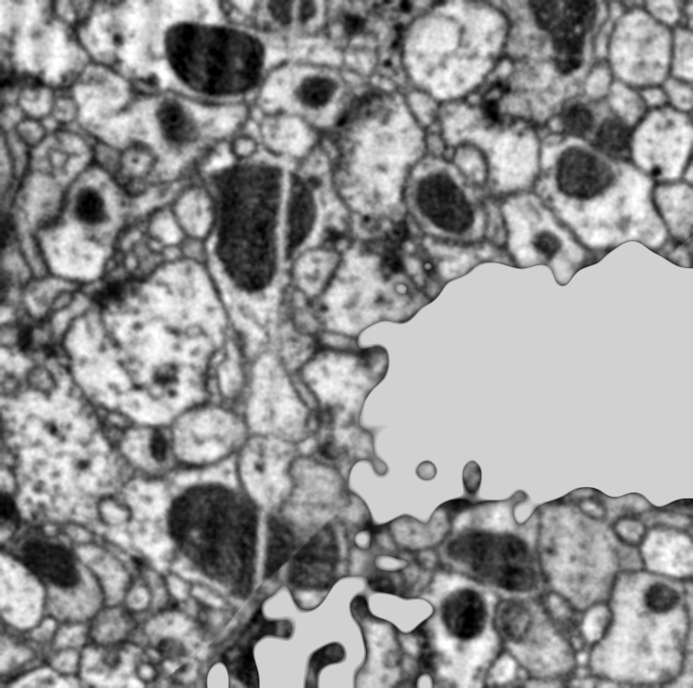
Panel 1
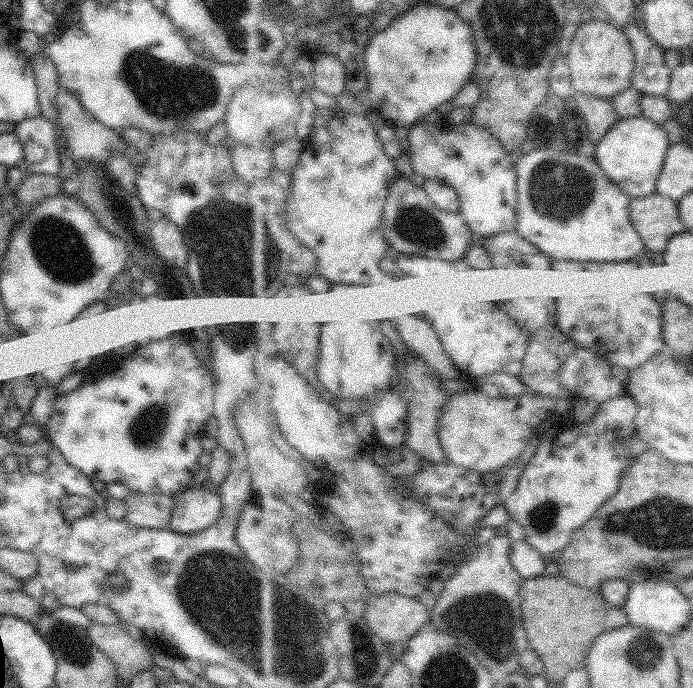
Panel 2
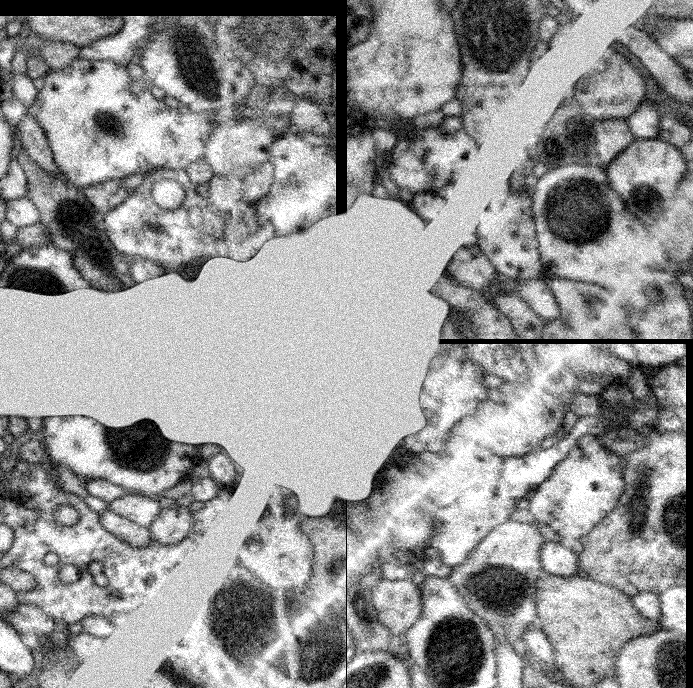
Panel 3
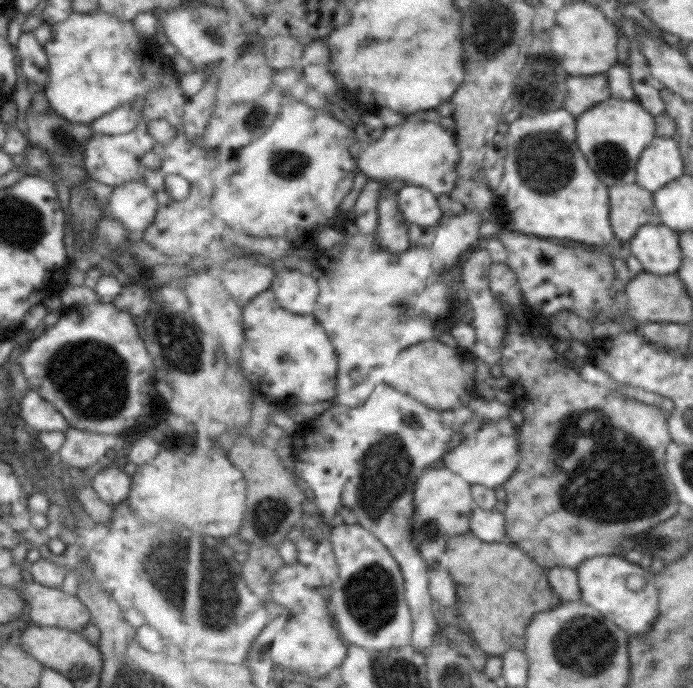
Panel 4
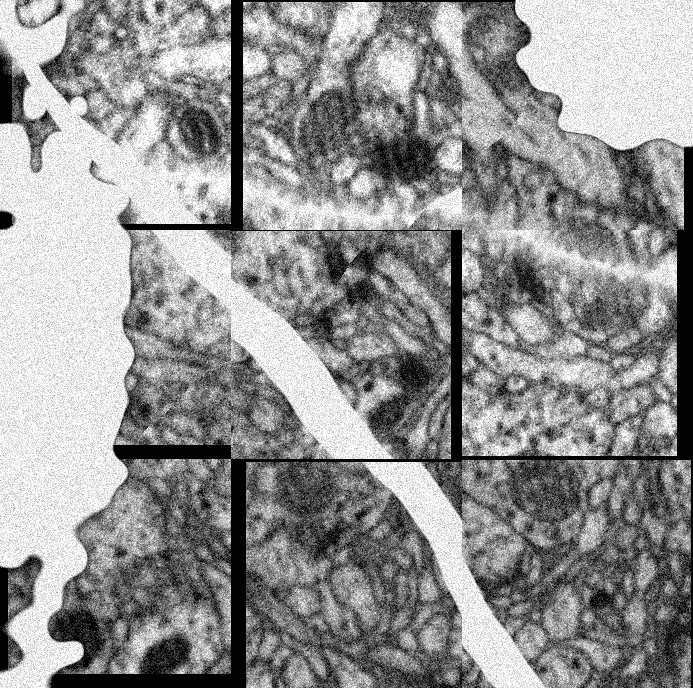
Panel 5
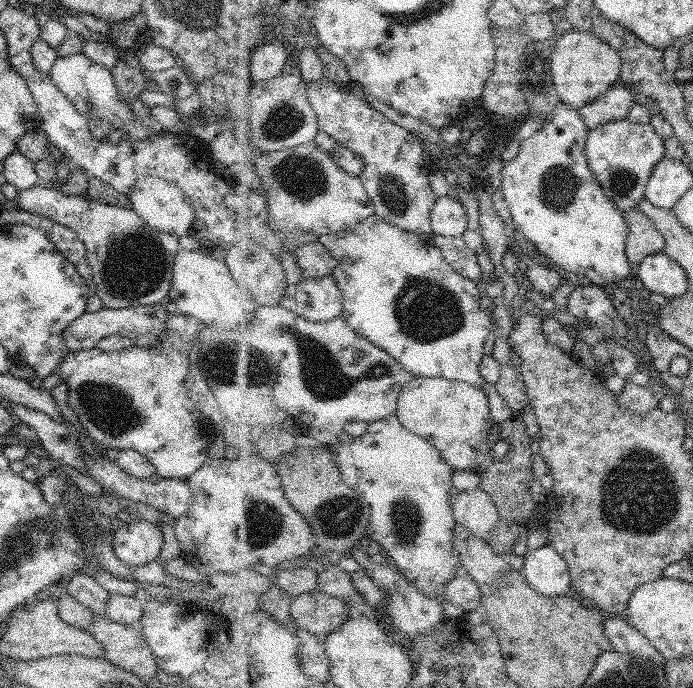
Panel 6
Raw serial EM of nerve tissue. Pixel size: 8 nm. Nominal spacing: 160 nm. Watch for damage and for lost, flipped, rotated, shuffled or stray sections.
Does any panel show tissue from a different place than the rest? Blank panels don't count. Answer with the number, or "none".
5

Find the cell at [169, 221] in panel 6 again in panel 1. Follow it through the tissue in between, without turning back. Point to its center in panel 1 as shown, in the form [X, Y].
[193, 210]

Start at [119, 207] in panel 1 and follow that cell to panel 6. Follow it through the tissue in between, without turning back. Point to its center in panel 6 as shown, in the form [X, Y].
[28, 293]

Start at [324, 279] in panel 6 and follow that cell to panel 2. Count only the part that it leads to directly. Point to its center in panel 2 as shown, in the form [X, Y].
[356, 357]

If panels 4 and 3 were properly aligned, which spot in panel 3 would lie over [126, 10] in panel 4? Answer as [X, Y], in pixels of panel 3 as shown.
[116, 69]

